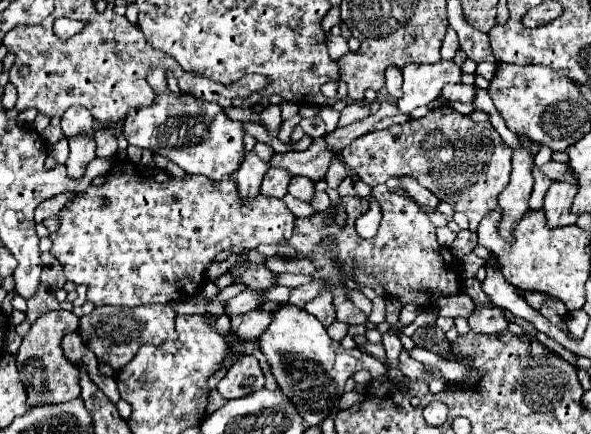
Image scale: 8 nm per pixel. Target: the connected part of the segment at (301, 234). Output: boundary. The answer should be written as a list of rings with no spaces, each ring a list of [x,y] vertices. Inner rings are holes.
[[[377,185],[373,187],[373,197],[381,205],[381,225],[379,231],[373,239],[361,239],[355,233],[355,219],[357,213],[365,213],[369,209],[367,199],[357,199],[357,197],[341,197],[341,203],[347,211],[347,223],[343,227],[335,225],[335,215],[337,207],[331,205],[323,213],[315,213],[311,217],[295,217],[295,231],[291,239],[281,241],[277,245],[289,245],[295,249],[295,259],[309,257],[315,265],[315,273],[311,275],[311,283],[301,285],[291,289],[289,303],[297,307],[305,307],[309,301],[313,301],[317,295],[321,295],[323,289],[333,293],[333,307],[337,313],[337,321],[347,323],[347,325],[359,325],[367,323],[367,315],[353,305],[353,301],[347,297],[347,283],[343,277],[349,277],[357,283],[357,289],[371,287],[377,295],[383,299],[395,299],[403,307],[413,303],[417,307],[429,309],[437,299],[441,297],[451,297],[461,293],[461,275],[457,267],[451,265],[453,255],[447,247],[441,247],[435,237],[435,225],[427,219],[425,209],[419,207],[413,199],[389,191],[387,185]],[[323,237],[333,237],[335,239],[335,249],[319,249],[319,241]]]

